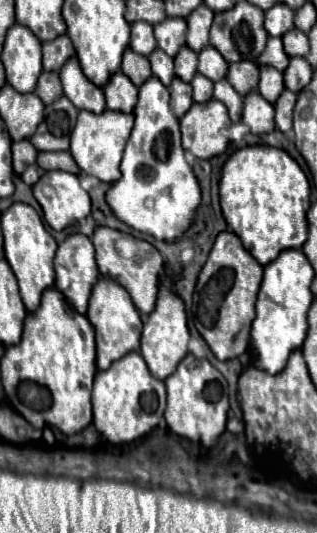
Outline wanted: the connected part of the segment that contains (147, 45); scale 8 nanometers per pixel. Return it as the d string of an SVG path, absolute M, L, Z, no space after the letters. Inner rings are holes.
M137 21L131 25L131 49L143 57L149 57L153 49L157 47L157 41L153 37L153 27L145 21Z

